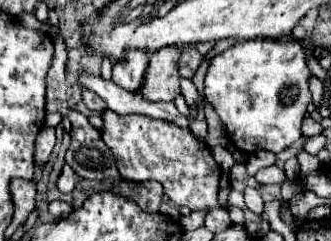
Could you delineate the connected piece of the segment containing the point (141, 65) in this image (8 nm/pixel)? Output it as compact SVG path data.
M129 51L125 53L125 59L125 63L113 65L113 83L123 87L125 91L137 93L143 87L149 57L143 51Z

